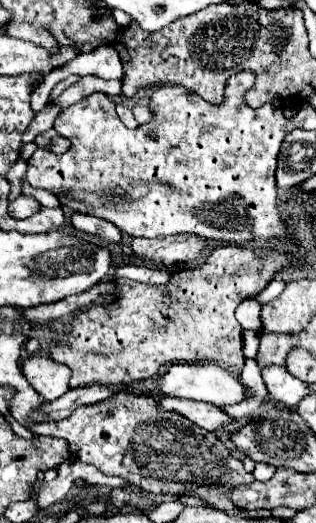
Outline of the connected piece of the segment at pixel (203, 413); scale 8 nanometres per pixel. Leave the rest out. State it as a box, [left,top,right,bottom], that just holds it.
[158,396,232,432]

